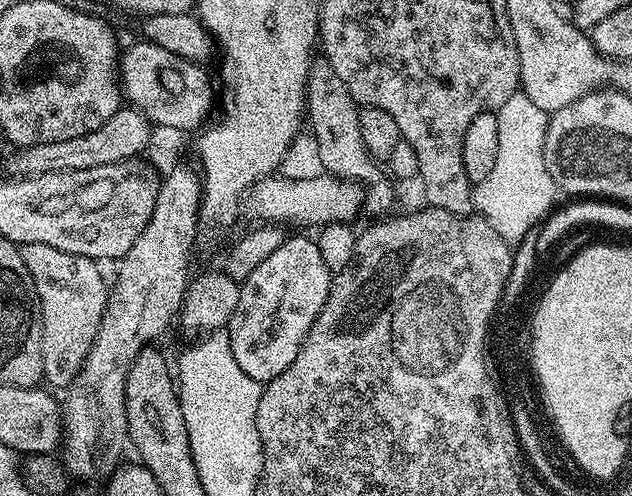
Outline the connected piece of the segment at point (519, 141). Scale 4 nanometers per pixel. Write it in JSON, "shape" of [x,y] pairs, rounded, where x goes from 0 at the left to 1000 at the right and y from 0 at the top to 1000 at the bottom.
{"shape":[[[818,181],[783,224],[788,246],[788,321],[771,359],[750,373],[747,417],[805,496],[821,494],[842,460],[875,425],[883,381],[864,343],[861,280],[869,228],[851,222],[828,181]]]}

